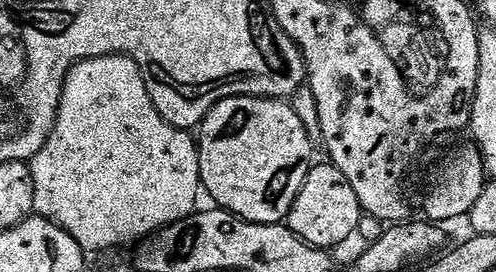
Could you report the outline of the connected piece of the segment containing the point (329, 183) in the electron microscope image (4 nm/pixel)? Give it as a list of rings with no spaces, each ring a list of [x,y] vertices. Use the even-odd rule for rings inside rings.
[[[329,161],[322,162],[316,162],[305,177],[305,185],[301,185],[291,212],[287,214],[285,225],[310,247],[336,249],[350,235],[352,237],[356,234],[358,223],[365,212],[359,206],[357,193],[353,193],[353,185],[345,181],[341,169],[337,169]]]

